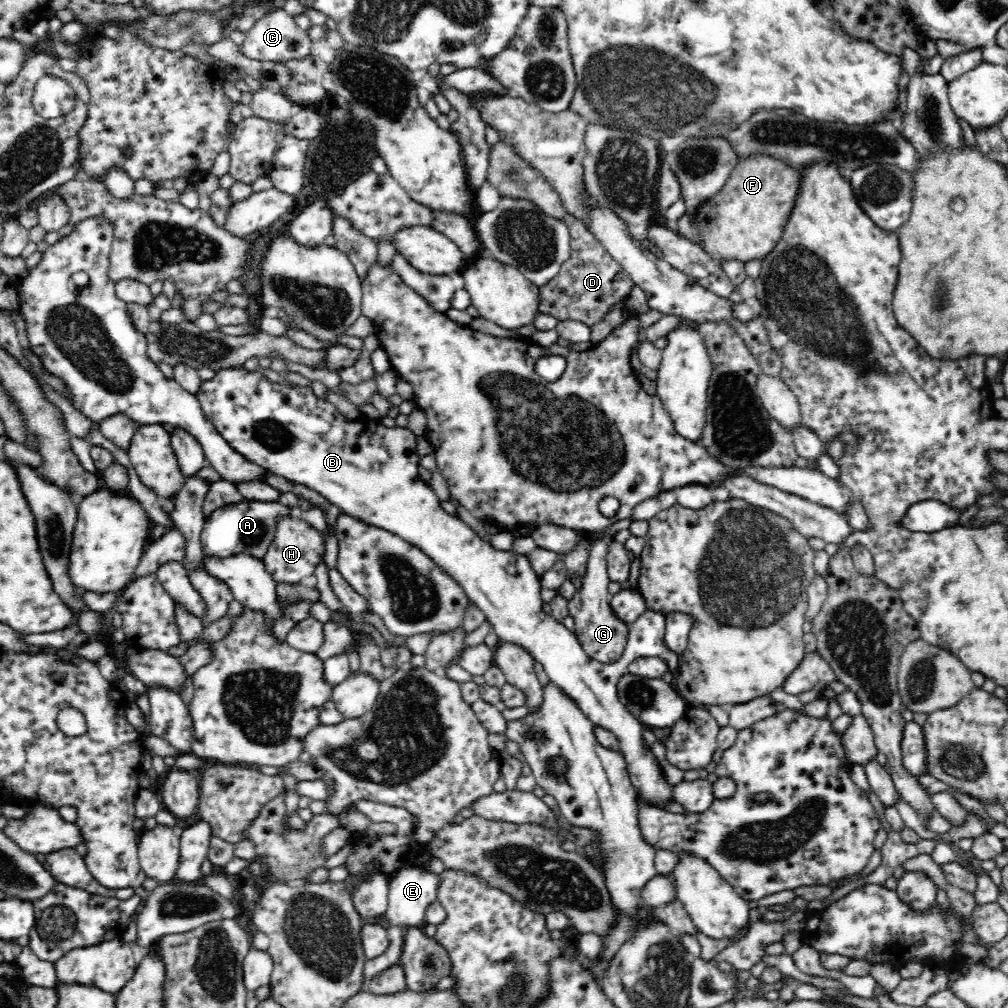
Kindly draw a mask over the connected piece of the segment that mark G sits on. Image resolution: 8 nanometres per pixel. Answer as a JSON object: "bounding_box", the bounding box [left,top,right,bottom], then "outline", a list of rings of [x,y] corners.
{"bounding_box":[569,536,629,663],"outline":[[[600,536],[590,544],[590,556],[587,560],[587,569],[581,578],[582,585],[577,590],[569,604],[569,615],[574,619],[578,642],[591,659],[603,663],[616,662],[624,648],[626,648],[626,636],[629,625],[616,617],[616,613],[610,607],[612,595],[608,592],[610,577],[607,573],[607,548],[614,541],[614,536]]]}

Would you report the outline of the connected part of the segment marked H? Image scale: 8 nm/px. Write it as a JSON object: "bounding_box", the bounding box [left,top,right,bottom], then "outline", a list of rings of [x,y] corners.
{"bounding_box":[262,514,325,584],"outline":[[[290,514],[290,516],[278,518],[274,540],[268,546],[262,562],[275,581],[296,584],[313,579],[314,571],[322,562],[324,555],[325,546],[322,534],[299,516],[294,517]]]}

